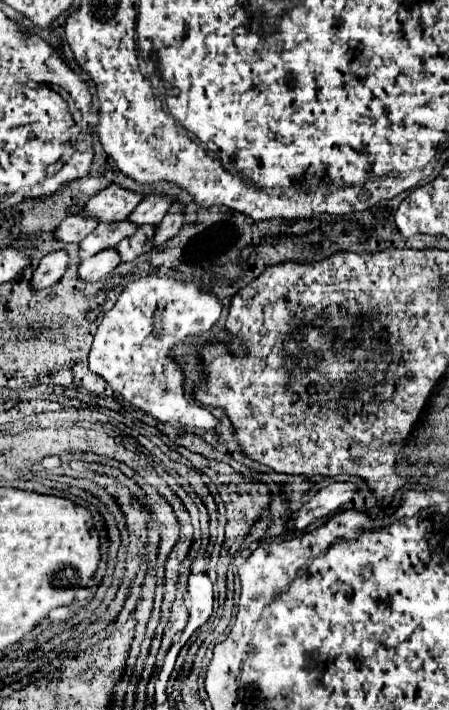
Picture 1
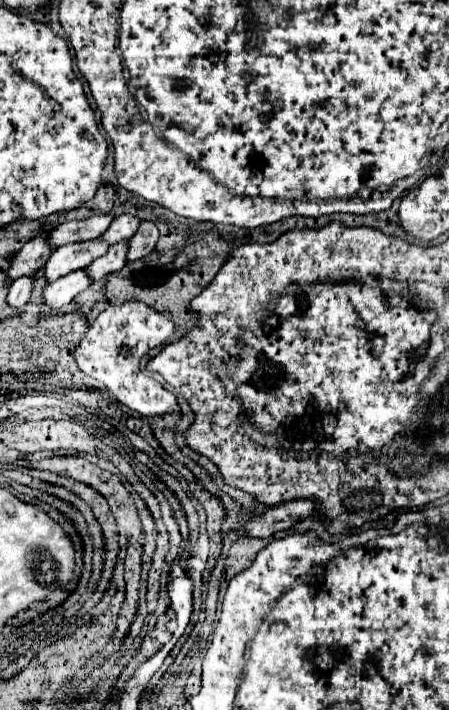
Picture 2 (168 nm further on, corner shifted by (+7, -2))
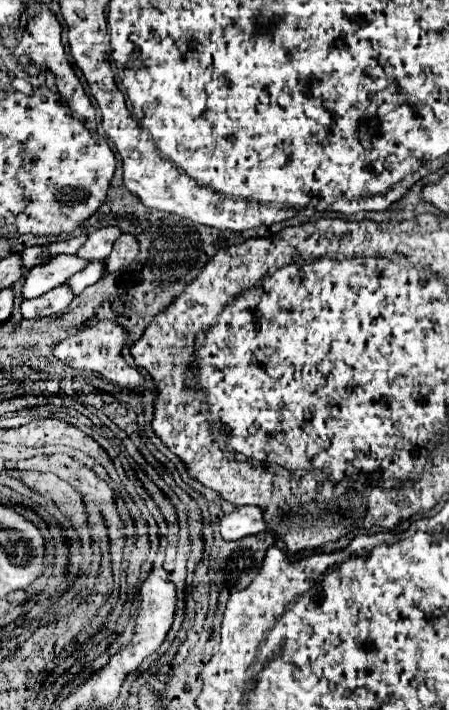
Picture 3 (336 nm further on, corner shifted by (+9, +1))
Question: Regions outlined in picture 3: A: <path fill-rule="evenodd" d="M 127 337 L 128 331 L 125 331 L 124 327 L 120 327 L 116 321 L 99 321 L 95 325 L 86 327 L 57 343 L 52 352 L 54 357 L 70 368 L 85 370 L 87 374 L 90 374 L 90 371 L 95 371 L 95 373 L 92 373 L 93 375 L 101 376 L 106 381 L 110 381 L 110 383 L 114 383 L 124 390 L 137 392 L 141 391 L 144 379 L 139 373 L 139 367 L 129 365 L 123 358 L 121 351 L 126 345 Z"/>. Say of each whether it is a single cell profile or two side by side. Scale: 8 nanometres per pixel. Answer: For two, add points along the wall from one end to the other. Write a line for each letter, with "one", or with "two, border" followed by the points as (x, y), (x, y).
A: one

